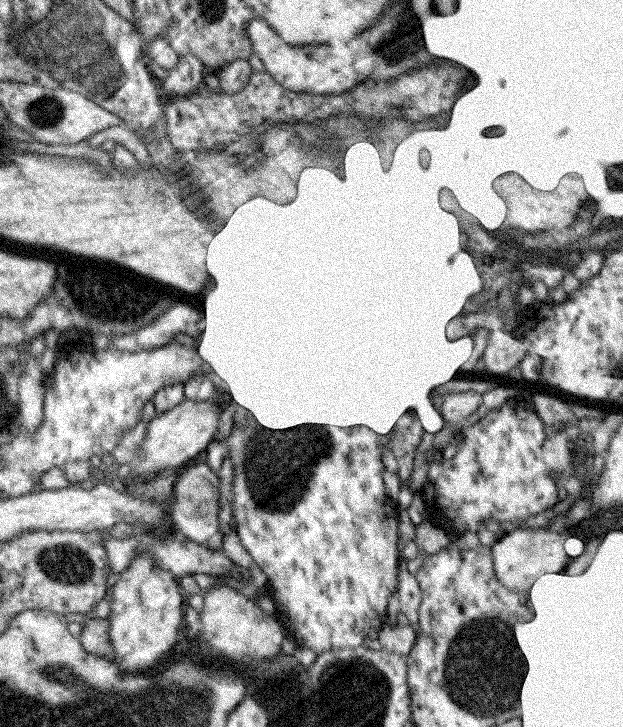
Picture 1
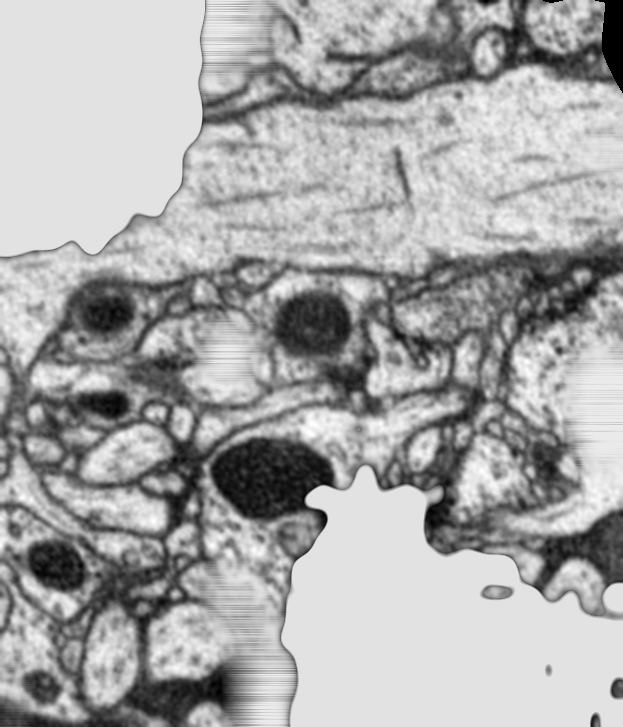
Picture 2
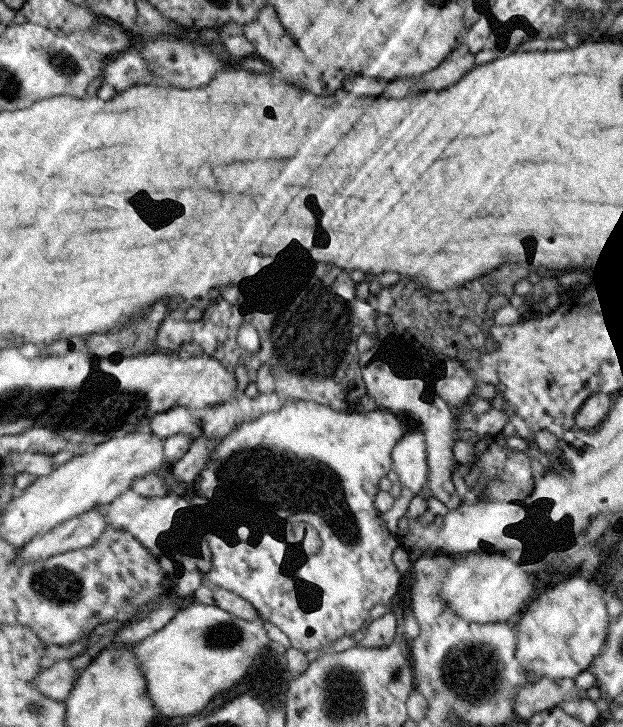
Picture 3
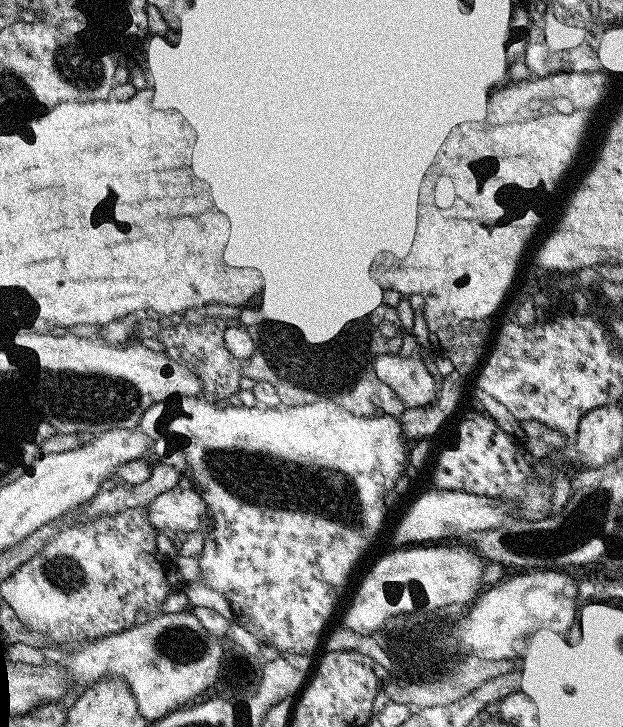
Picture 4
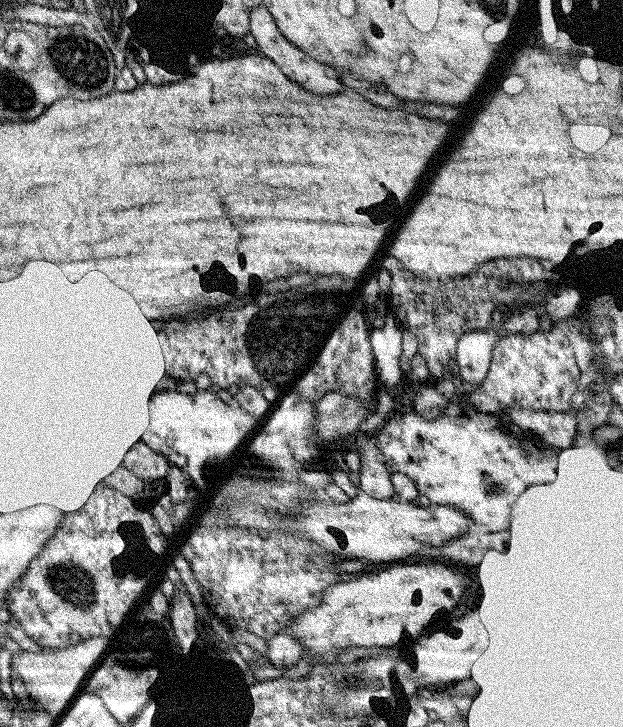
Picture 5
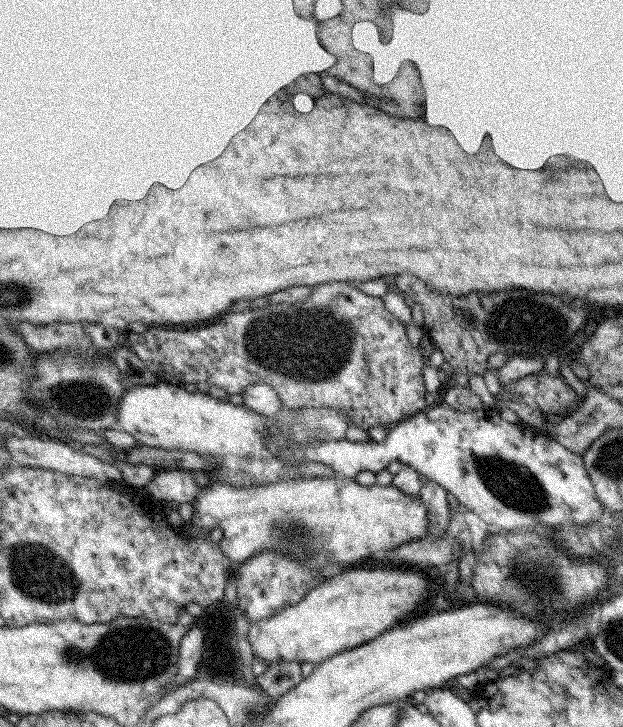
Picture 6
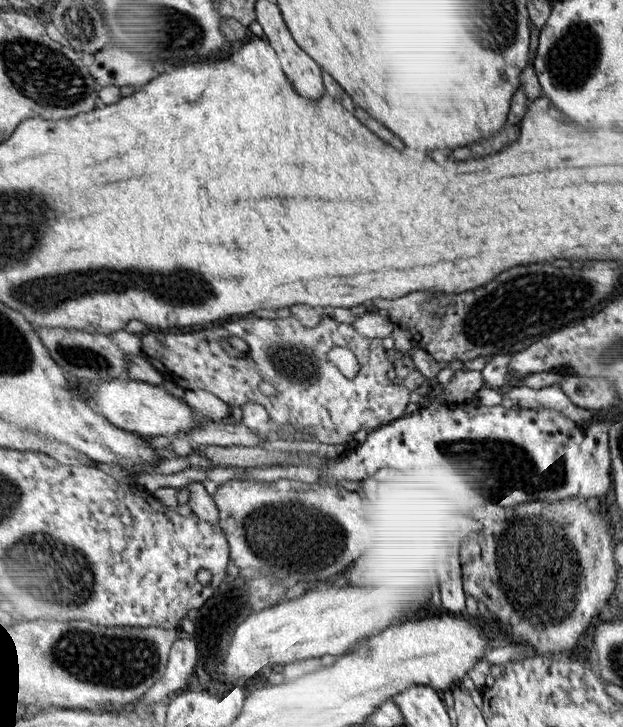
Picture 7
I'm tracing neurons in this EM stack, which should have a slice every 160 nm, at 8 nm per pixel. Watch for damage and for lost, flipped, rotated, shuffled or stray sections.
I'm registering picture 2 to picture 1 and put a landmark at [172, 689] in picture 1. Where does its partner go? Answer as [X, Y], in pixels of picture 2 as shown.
[141, 692]

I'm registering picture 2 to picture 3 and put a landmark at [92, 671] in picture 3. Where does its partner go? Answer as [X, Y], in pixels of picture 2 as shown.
[92, 658]

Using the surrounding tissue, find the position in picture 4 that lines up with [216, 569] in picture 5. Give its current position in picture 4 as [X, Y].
[254, 579]

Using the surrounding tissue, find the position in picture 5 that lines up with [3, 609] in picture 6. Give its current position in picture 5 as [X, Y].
[29, 621]

